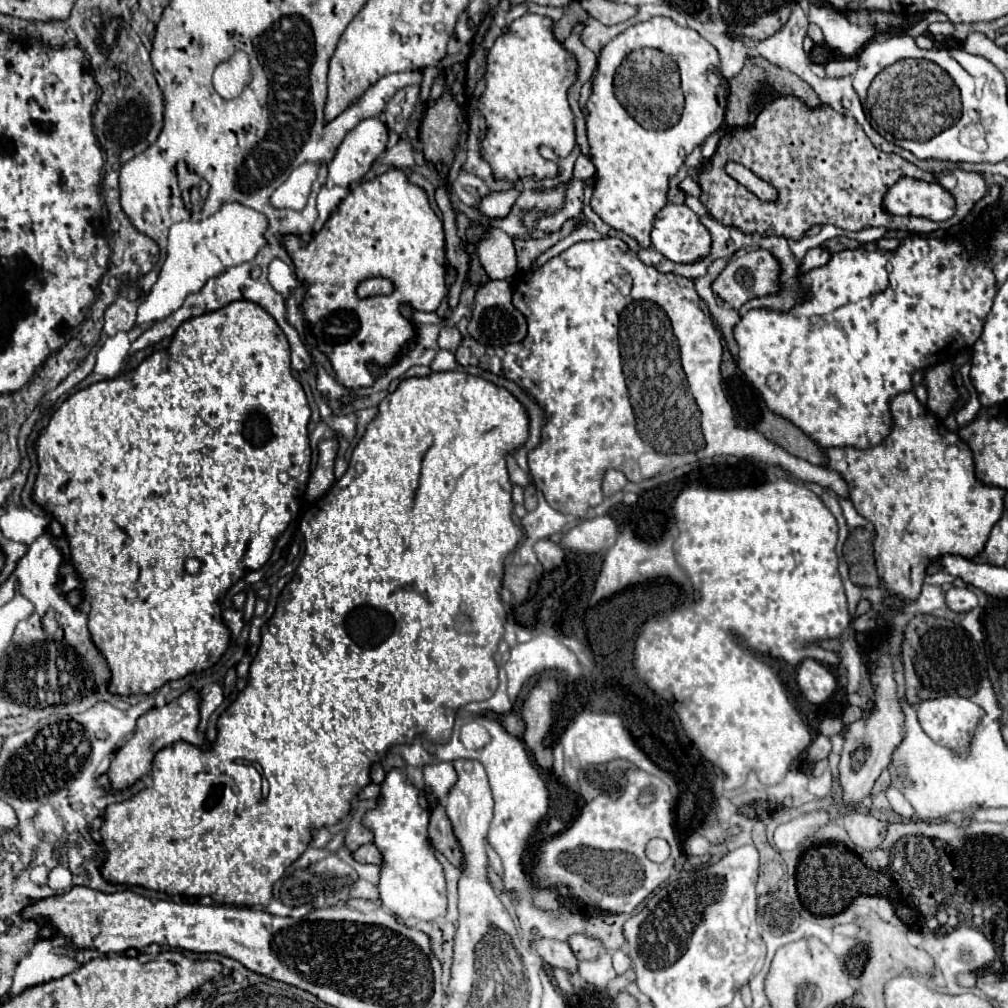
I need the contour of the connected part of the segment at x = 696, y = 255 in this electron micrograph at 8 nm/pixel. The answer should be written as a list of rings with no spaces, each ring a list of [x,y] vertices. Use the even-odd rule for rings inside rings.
[[[665,205],[665,209],[661,209],[653,221],[653,231],[651,231],[651,243],[653,247],[663,253],[667,259],[675,261],[675,263],[691,263],[697,261],[705,255],[709,255],[709,245],[711,245],[711,237],[707,233],[707,229],[699,223],[697,215],[687,207],[687,205]]]

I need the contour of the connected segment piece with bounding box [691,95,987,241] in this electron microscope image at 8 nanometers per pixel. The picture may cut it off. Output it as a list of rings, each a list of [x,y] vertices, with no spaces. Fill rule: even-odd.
[[[795,95],[771,99],[763,105],[749,129],[735,127],[725,133],[715,155],[709,159],[709,165],[705,165],[705,169],[697,169],[691,177],[701,187],[701,203],[721,225],[737,227],[743,233],[759,233],[761,237],[777,235],[793,241],[801,239],[813,225],[825,223],[833,223],[849,231],[885,227],[909,233],[931,233],[937,229],[949,229],[957,225],[987,191],[979,173],[963,171],[959,175],[959,187],[955,187],[953,197],[957,201],[957,209],[951,219],[935,223],[925,217],[889,215],[883,209],[883,197],[891,185],[901,177],[937,181],[935,175],[905,161],[897,153],[879,151],[853,117],[837,113],[825,103],[807,107],[807,103]],[[747,133],[751,133],[751,139],[745,137]],[[727,161],[743,163],[759,179],[773,185],[777,189],[777,201],[761,201],[747,187],[731,179],[723,171]]]

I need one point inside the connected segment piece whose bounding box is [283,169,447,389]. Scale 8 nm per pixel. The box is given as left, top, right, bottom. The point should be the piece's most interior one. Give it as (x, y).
(384, 228)

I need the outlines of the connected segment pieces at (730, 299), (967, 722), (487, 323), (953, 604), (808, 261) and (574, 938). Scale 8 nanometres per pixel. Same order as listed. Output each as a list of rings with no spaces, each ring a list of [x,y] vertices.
[[[755,249],[755,251],[747,251],[741,257],[733,257],[729,261],[729,265],[719,273],[719,277],[711,283],[711,289],[717,297],[721,297],[733,309],[739,309],[751,297],[775,293],[777,291],[777,275],[779,275],[779,263],[775,261],[775,257],[769,251]]]
[[[949,695],[949,697],[937,697],[937,699],[925,699],[917,703],[917,719],[923,727],[923,731],[939,745],[957,749],[961,753],[967,751],[967,745],[973,737],[973,731],[977,727],[977,723],[983,717],[983,709],[979,705],[975,705],[973,701],[959,697],[959,695]]]
[[[489,281],[475,293],[475,309],[469,321],[469,335],[483,345],[519,343],[527,335],[525,317],[511,305],[511,281]]]
[[[951,587],[945,593],[945,601],[955,613],[965,613],[977,605],[977,597],[969,587]]]
[[[823,247],[809,249],[807,255],[801,259],[801,271],[803,271],[803,273],[809,273],[811,269],[825,265],[825,263],[829,261],[829,257],[831,257],[831,253],[829,253],[827,249],[823,249]]]
[[[575,933],[569,937],[569,947],[579,961],[595,961],[599,953],[603,953],[603,943],[597,937],[589,937],[585,933]]]

